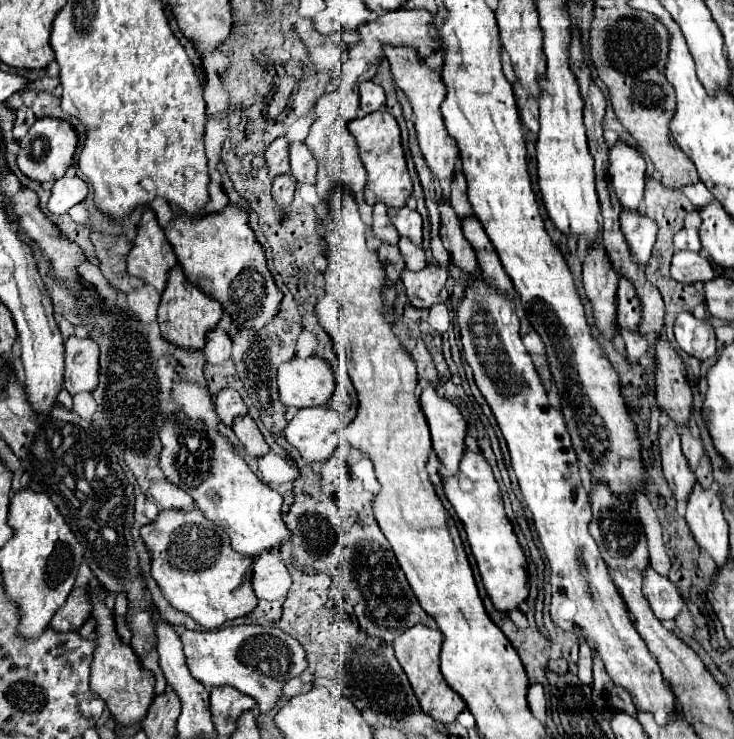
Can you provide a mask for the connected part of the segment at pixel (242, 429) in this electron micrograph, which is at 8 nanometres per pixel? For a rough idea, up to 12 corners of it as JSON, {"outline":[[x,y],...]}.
{"outline":[[246,413],[234,419],[236,437],[246,453],[262,457],[270,451],[258,425]]}

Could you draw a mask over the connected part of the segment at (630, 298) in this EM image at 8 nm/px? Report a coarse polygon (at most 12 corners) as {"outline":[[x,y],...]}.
{"outline":[[626,277],[618,283],[616,311],[622,329],[640,325],[642,305]]}

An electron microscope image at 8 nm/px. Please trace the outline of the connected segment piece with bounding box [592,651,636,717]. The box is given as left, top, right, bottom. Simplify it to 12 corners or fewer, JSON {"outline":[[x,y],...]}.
{"outline":[[594,651],[592,701],[598,711],[636,707],[626,689],[616,685]]}

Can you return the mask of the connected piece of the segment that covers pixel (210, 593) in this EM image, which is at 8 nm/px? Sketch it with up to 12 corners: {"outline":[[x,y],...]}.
{"outline":[[198,509],[140,527],[168,603],[206,629],[258,605],[254,559]]}

